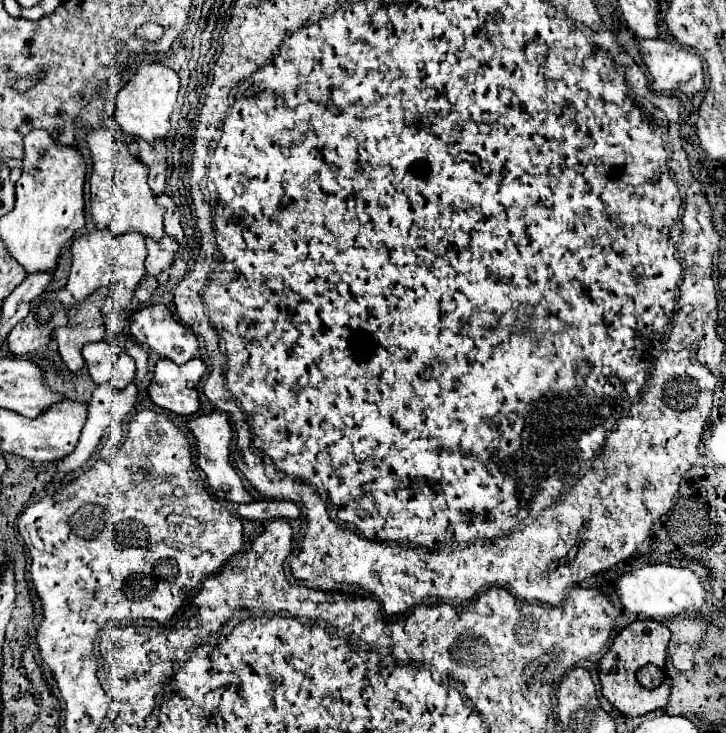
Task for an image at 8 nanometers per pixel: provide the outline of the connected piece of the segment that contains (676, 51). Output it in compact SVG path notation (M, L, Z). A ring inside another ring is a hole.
M646 39L640 41L640 53L642 53L642 61L648 69L648 73L652 75L652 89L656 93L662 95L686 95L686 97L694 97L696 93L700 93L704 89L704 69L702 69L702 61L696 53L666 43L662 39Z

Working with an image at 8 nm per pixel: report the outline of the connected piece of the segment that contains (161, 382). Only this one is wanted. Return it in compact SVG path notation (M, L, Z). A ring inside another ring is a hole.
M196 357L184 365L160 359L152 383L148 387L150 399L168 411L178 415L194 415L200 409L196 385L206 373L206 363Z

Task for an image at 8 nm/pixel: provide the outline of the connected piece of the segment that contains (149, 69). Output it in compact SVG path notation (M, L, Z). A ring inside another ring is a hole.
M162 63L140 65L134 79L118 93L116 97L116 121L120 123L122 131L130 137L140 137L150 145L162 141L170 131L170 115L176 109L180 79L174 69Z

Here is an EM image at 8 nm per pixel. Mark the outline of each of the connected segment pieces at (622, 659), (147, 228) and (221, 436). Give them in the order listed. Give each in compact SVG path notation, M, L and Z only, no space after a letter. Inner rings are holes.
M636 621L636 623L628 625L624 631L620 631L620 635L614 639L610 651L600 659L598 677L600 677L600 685L602 685L602 695L626 717L642 717L650 711L656 711L656 709L662 709L668 705L672 683L668 679L664 679L664 683L660 687L644 689L636 681L636 671L640 667L644 667L646 663L654 663L660 669L664 669L670 637L672 637L670 629L658 621Z
M104 129L92 131L88 135L88 147L94 161L94 171L90 175L90 211L96 229L106 229L114 235L138 231L144 237L160 241L164 237L164 209L156 203L156 197L148 187L148 167L140 163L138 153L132 151L126 143L112 139Z
M214 411L208 415L198 415L192 421L188 421L188 427L192 429L194 437L196 437L196 449L198 449L198 465L202 467L202 471L206 473L208 485L214 491L214 495L218 499L224 501L232 501L232 503L250 503L254 501L254 497L246 491L242 479L238 477L236 469L230 465L230 441L232 441L232 425L226 413Z

